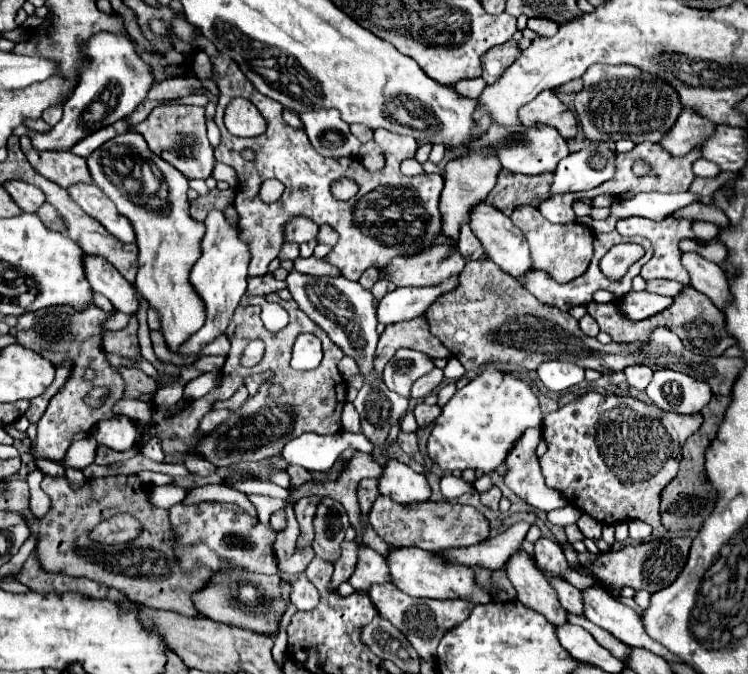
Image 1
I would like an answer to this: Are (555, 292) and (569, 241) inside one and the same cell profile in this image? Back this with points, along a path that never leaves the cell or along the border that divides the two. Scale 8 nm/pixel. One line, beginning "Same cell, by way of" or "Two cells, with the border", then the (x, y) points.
Two cells, with the border (532, 270), (545, 271), (557, 283), (573, 281), (573, 279), (580, 277), (591, 264), (596, 234)

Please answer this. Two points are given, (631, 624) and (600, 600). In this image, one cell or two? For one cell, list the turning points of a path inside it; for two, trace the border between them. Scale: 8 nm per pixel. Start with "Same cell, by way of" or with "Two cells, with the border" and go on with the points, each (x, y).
Same cell, by way of (616, 613)

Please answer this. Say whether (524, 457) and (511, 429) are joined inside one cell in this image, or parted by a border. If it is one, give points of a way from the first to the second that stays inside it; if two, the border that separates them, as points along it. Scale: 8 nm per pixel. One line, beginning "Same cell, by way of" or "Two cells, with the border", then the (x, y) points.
Two cells, with the border (502, 464), (507, 458), (509, 451), (512, 450), (513, 445), (517, 442), (517, 439), (520, 439), (521, 435), (525, 432), (525, 429), (540, 428)

